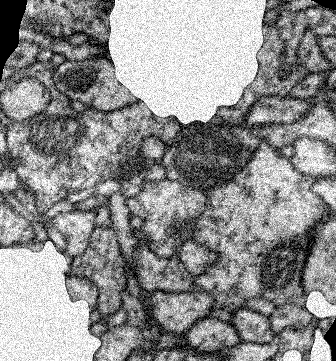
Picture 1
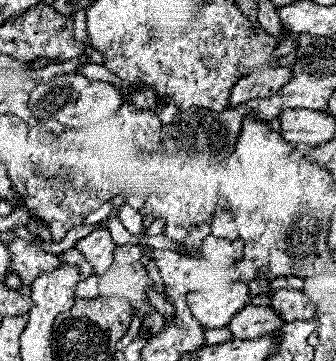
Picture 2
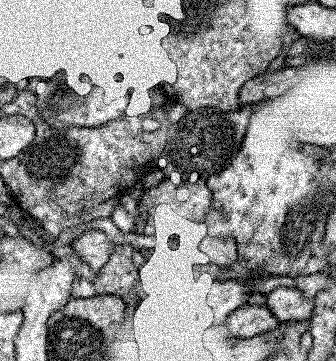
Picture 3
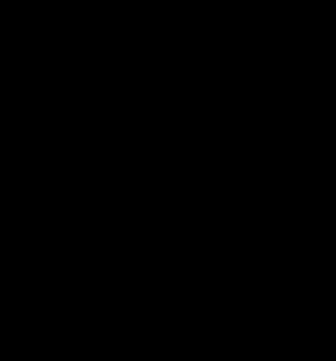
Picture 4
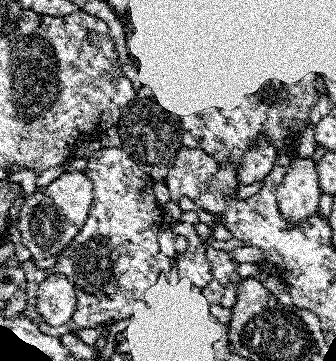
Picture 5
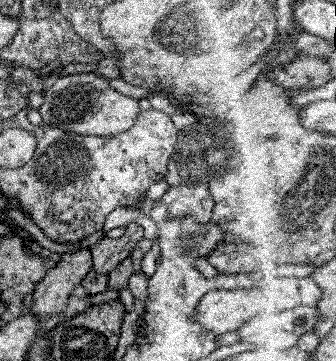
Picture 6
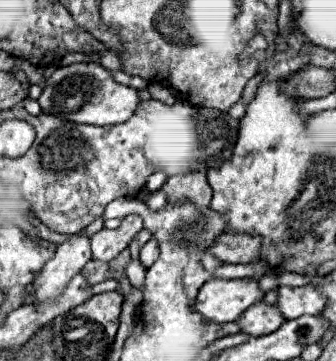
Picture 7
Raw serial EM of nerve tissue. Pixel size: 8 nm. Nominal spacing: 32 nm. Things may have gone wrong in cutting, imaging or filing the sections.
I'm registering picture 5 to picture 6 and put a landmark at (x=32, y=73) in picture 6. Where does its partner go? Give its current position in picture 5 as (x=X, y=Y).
(x=0, y=246)

